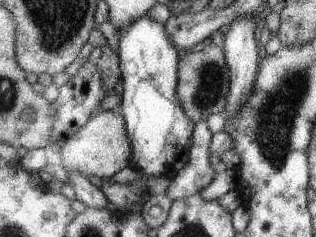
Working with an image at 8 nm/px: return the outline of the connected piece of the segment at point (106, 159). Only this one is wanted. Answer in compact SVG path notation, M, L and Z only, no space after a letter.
M118 109L94 113L60 146L61 166L66 171L82 176L98 176L108 179L115 172L130 166L131 146L125 131L123 116Z

